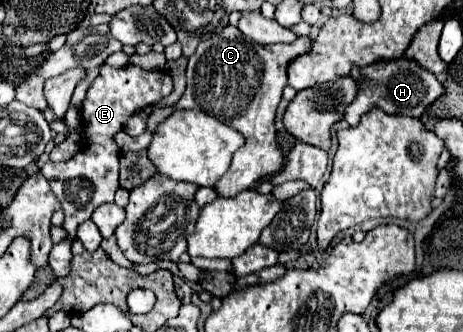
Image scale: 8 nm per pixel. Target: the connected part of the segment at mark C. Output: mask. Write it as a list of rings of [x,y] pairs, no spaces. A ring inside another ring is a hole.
[[[227,26],[219,34],[211,36],[209,40],[197,46],[195,54],[189,58],[187,64],[185,94],[175,106],[155,108],[149,116],[147,128],[155,130],[155,126],[163,122],[171,112],[183,108],[199,108],[221,122],[229,122],[229,126],[239,130],[247,142],[233,154],[229,170],[213,188],[219,198],[237,196],[245,188],[251,188],[257,180],[263,180],[265,176],[269,178],[279,172],[281,164],[285,162],[283,150],[277,144],[275,110],[281,100],[281,92],[287,86],[289,62],[309,52],[309,46],[313,46],[313,40],[309,36],[299,36],[291,44],[261,46],[247,40],[239,32],[239,28]]]

